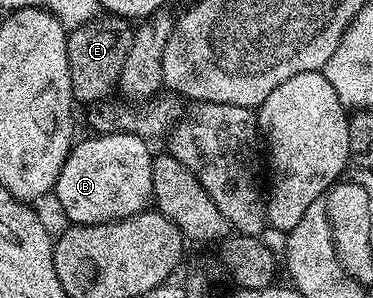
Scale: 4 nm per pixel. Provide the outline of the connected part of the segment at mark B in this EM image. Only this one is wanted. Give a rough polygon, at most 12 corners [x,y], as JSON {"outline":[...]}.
{"outline":[[132,132],[72,143],[53,189],[71,224],[152,203],[152,149]]}

